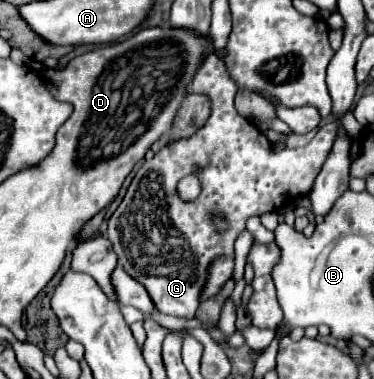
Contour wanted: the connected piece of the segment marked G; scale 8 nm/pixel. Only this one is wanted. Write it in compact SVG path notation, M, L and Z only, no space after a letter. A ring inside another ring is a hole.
M222 112L212 114L210 120L204 124L204 128L200 128L194 136L190 136L188 140L178 140L168 144L150 162L144 162L144 166L136 172L122 204L108 220L108 240L116 250L118 264L148 290L152 302L160 312L194 318L194 312L198 308L204 290L204 280L208 278L208 270L214 258L234 256L234 236L240 236L240 232L246 230L246 220L250 216L262 216L264 212L274 212L284 204L292 204L296 202L296 198L306 196L332 148L334 138L336 138L336 124L330 122L316 132L314 140L308 146L294 150L284 148L282 152L274 152L264 132L252 126L248 118L232 112L226 124L226 120L222 120ZM196 164L200 166L196 176L202 182L202 194L196 200L186 202L180 198L176 186L184 176L194 174L192 166ZM212 210L224 210L224 216L228 216L230 222L228 232L224 234L214 232L214 226L210 222Z

